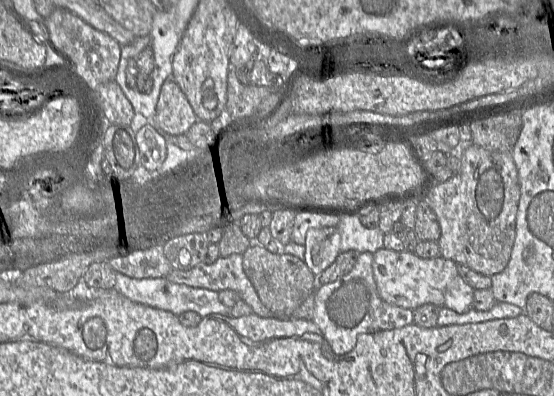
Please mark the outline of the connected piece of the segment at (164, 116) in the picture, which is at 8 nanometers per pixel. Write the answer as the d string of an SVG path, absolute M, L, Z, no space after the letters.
M165 80L156 106L158 127L170 135L183 135L197 122L186 96L174 80Z

